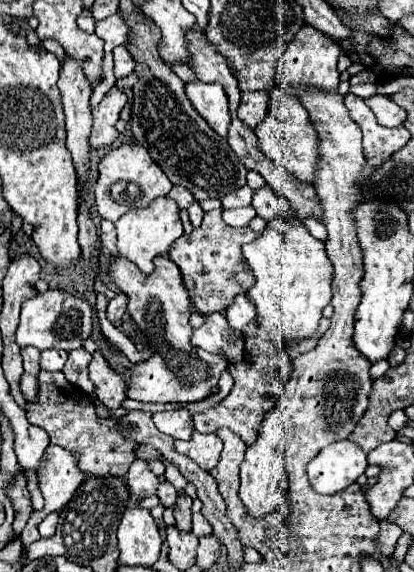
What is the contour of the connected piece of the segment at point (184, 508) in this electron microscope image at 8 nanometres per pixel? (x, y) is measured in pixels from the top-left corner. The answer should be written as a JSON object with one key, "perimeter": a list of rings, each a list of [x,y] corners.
{"perimeter":[[[181,494],[173,506],[175,524],[181,532],[191,532],[191,498],[187,494]]]}

